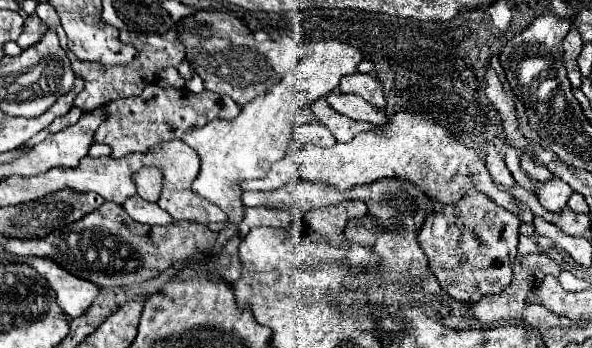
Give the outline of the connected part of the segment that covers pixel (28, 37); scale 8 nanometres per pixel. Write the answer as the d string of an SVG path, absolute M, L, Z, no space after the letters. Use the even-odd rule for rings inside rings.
M28 16L26 18L26 26L24 26L24 32L18 36L18 40L16 40L16 44L24 50L24 48L30 48L30 46L34 46L40 38L42 38L42 34L48 30L48 26L38 18L38 16Z

